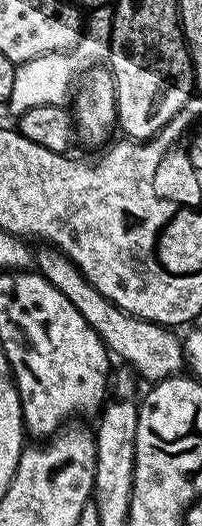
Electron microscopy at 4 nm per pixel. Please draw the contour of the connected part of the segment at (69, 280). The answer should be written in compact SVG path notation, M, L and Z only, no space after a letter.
M42 249L36 255L36 270L39 275L43 275L92 325L92 329L106 344L107 348L115 356L123 359L125 366L133 370L135 376L142 375L149 381L159 379L169 379L171 375L177 375L184 367L184 343L181 338L174 336L175 332L171 328L160 323L149 323L147 319L137 319L134 315L129 315L126 311L121 311L108 297L102 294L90 284L88 280L78 272L77 267L66 258L65 255L53 250Z

